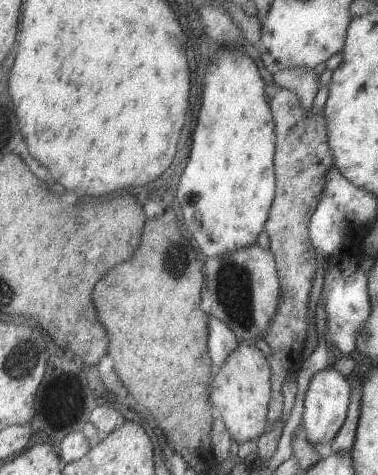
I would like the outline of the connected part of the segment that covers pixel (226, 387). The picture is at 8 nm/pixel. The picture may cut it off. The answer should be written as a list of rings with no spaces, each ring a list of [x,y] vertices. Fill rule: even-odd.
[[[238,341],[236,349],[228,353],[228,357],[207,385],[209,402],[219,411],[224,427],[238,444],[257,440],[266,429],[271,391],[270,374],[268,358],[252,342]]]

